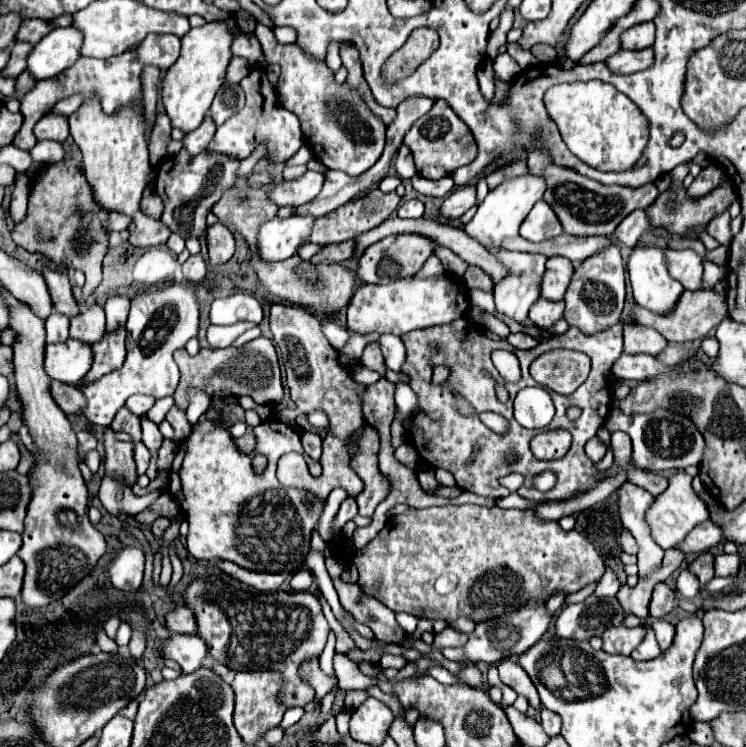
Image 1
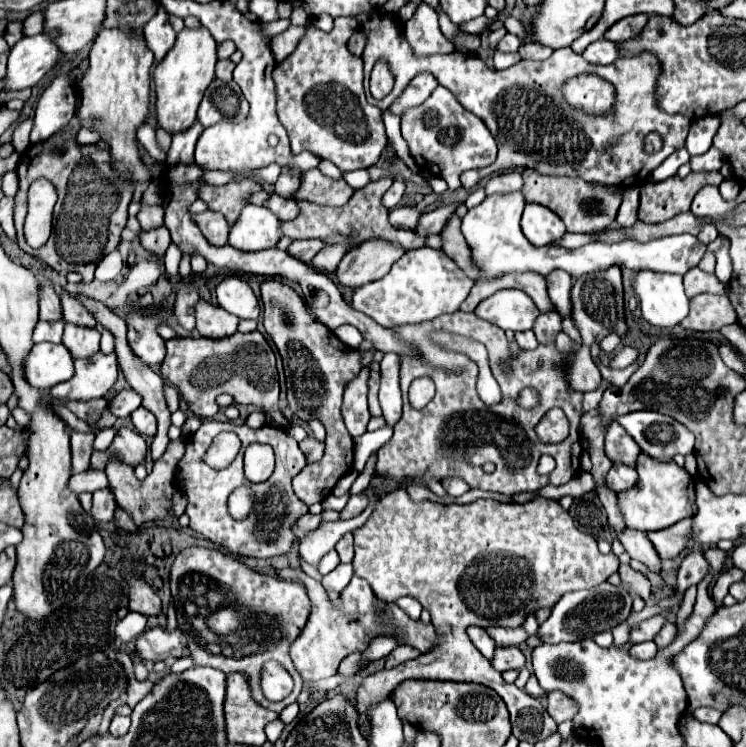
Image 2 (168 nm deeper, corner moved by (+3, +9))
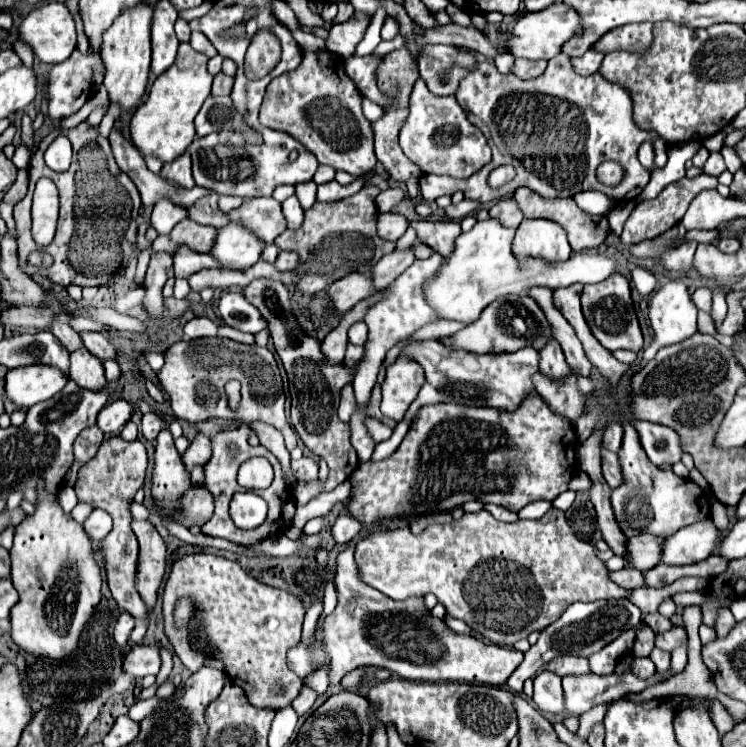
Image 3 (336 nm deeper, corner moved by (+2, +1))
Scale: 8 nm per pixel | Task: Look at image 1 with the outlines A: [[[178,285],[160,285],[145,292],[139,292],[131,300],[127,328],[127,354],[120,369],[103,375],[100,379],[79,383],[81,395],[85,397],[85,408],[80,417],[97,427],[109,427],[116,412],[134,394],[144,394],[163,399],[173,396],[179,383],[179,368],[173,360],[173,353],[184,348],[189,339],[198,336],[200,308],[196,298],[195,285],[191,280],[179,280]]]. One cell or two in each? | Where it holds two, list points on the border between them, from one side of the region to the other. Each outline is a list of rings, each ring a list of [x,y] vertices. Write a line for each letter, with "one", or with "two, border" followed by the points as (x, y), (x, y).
A: one

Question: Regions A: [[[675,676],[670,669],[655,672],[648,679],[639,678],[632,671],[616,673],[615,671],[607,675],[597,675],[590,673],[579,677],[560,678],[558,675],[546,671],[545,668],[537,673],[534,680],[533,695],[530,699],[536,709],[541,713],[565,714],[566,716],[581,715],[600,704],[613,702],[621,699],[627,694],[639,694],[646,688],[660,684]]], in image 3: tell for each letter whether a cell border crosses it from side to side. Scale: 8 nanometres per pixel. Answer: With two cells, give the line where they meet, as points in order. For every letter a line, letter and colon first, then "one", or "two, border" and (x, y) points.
A: two, border (561, 678), (560, 684), (564, 713)

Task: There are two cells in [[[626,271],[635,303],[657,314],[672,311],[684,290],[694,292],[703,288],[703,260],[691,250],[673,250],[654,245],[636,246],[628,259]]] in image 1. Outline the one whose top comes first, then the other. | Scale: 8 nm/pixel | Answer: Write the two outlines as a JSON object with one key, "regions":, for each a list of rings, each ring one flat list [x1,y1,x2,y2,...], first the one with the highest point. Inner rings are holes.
{"regions":[[[654,245,636,246,628,259,626,271,629,276,634,301,653,313,667,314,672,311,684,287,672,277,668,269,667,248]],[[667,248,667,263,672,277,685,290,694,292,703,288,703,260,695,251]]]}

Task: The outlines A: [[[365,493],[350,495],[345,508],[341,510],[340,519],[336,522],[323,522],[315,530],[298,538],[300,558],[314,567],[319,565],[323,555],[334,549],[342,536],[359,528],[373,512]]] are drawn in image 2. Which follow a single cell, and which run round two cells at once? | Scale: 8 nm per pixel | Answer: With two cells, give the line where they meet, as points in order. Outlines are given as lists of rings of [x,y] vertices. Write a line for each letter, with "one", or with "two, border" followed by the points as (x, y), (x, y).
A: two, border (368, 504), (362, 512), (354, 517), (340, 519)

